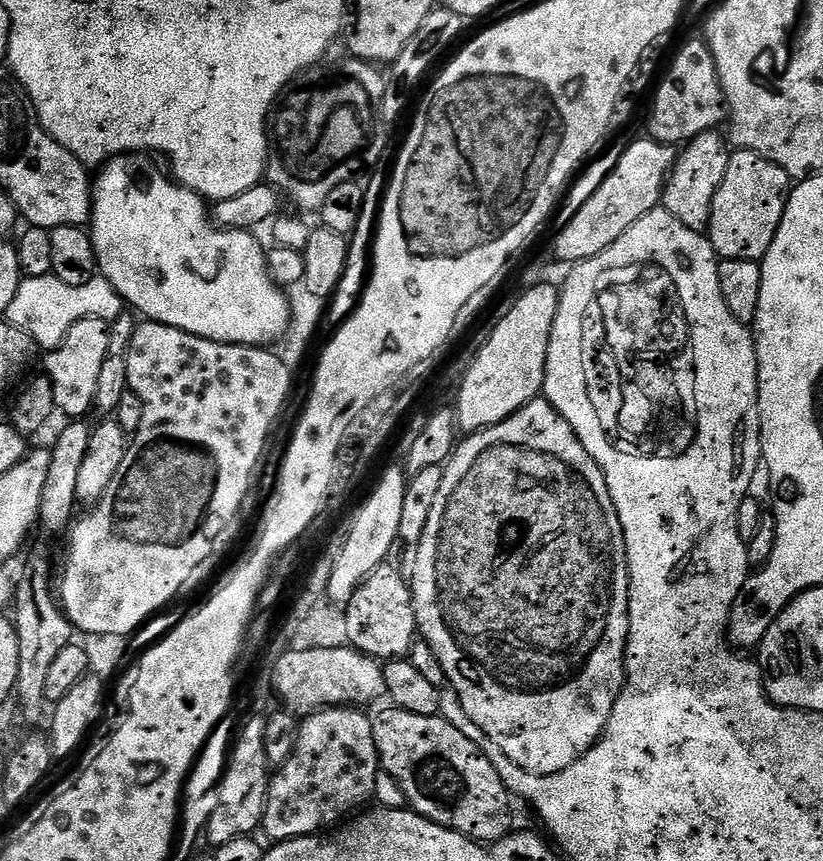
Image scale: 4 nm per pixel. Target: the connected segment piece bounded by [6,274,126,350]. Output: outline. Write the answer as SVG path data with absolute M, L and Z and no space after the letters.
M99 274L82 286L66 286L62 278L50 275L21 279L18 294L14 294L14 302L10 302L8 307L6 320L28 332L37 349L51 350L62 342L62 338L66 338L74 322L82 322L82 318L102 318L111 322L125 312L126 305L118 290L114 290L114 286L110 286L110 282Z

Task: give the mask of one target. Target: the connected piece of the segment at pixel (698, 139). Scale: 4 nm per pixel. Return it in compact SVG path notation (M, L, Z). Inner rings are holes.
M720 130L703 132L683 145L672 173L664 183L663 208L674 214L682 226L690 226L695 232L703 233L707 229L714 194L718 194L718 186L722 186L722 178L726 178L726 166L730 166L732 152L725 133L724 136L722 133Z

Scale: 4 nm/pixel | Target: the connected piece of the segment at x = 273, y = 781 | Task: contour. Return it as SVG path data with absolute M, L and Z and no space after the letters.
M341 706L321 708L320 711L303 717L293 752L286 763L271 773L268 782L262 832L269 836L269 841L279 842L293 840L299 836L315 836L321 830L331 829L339 825L349 814L363 809L365 807L363 804L375 794L376 772L381 771L380 755L372 737L369 713L364 712L367 711L356 706Z

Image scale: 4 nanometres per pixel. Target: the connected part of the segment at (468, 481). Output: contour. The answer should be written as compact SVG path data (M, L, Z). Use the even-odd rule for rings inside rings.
M543 398L531 400L526 406L522 406L522 410L518 410L513 416L494 426L483 428L481 432L465 435L457 443L456 451L452 453L447 464L443 465L443 470L442 487L438 489L438 499L434 502L434 510L430 510L430 522L426 522L426 534L415 549L415 552L417 551L416 565L412 568L412 576L410 572L412 604L416 608L416 627L419 635L434 650L438 662L442 662L445 681L450 685L450 688L452 684L457 698L460 699L460 708L468 715L469 722L510 763L517 764L524 771L524 774L528 776L553 776L558 774L558 770L566 770L566 766L570 766L579 756L586 754L596 745L600 735L604 733L604 727L610 718L610 710L614 708L614 702L620 696L620 689L623 687L624 651L628 645L628 559L626 558L626 542L622 534L622 522L618 522L618 510L610 498L610 490L606 486L606 478L602 474L598 462L594 462L594 458L590 458L590 454L586 454L586 446L582 446L582 442L578 442L578 434L574 434L570 422L566 422L566 418L562 418L562 414L558 414L554 410L551 402Z

